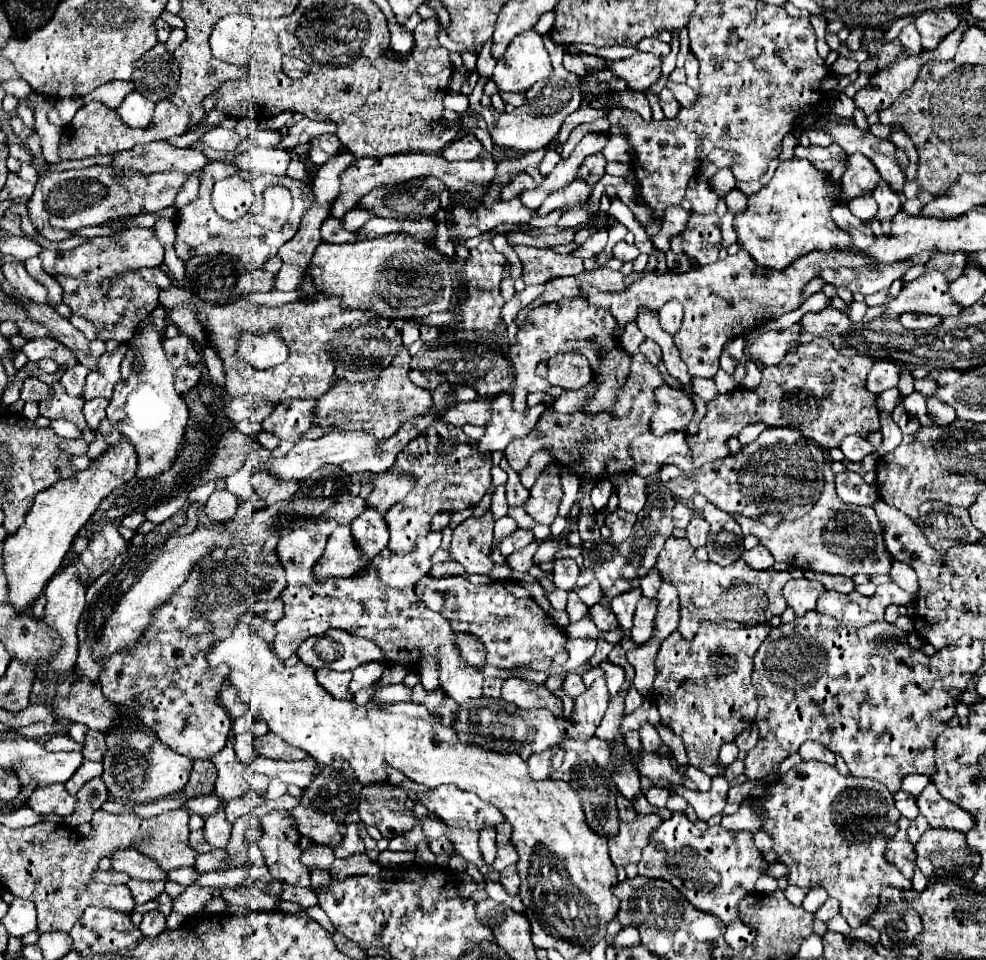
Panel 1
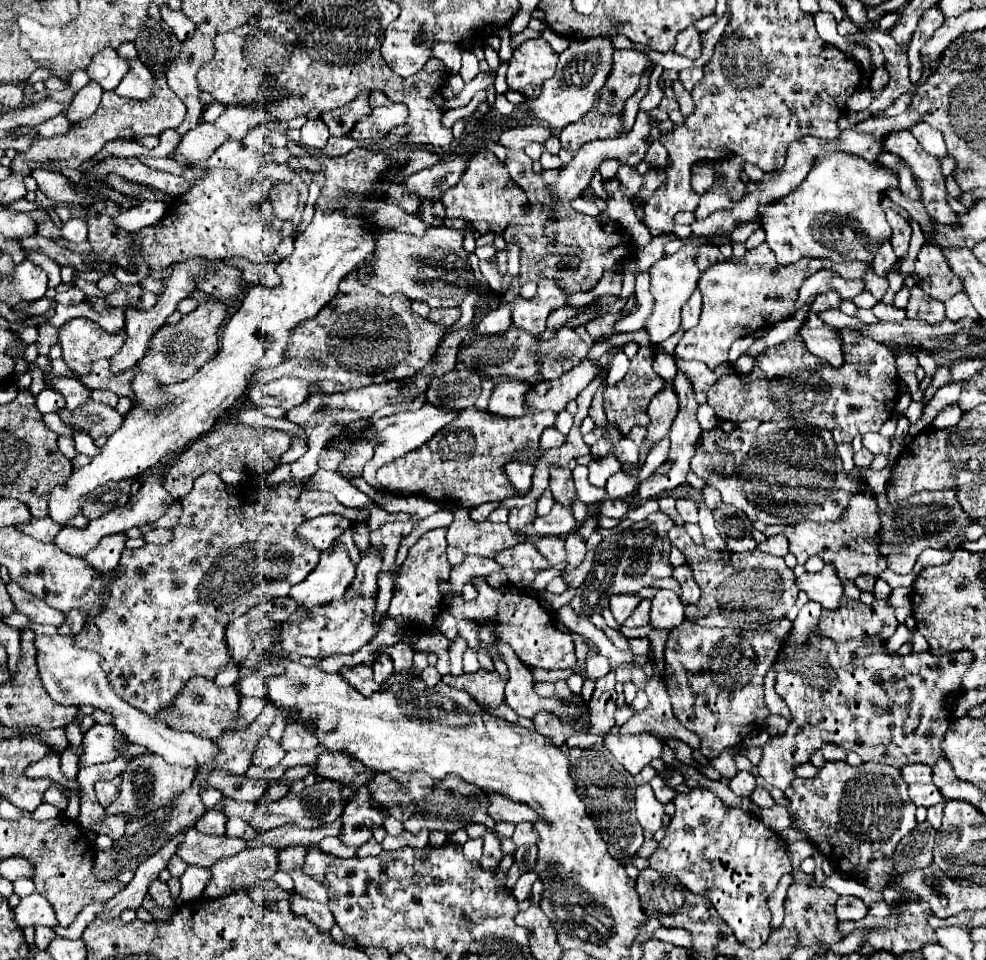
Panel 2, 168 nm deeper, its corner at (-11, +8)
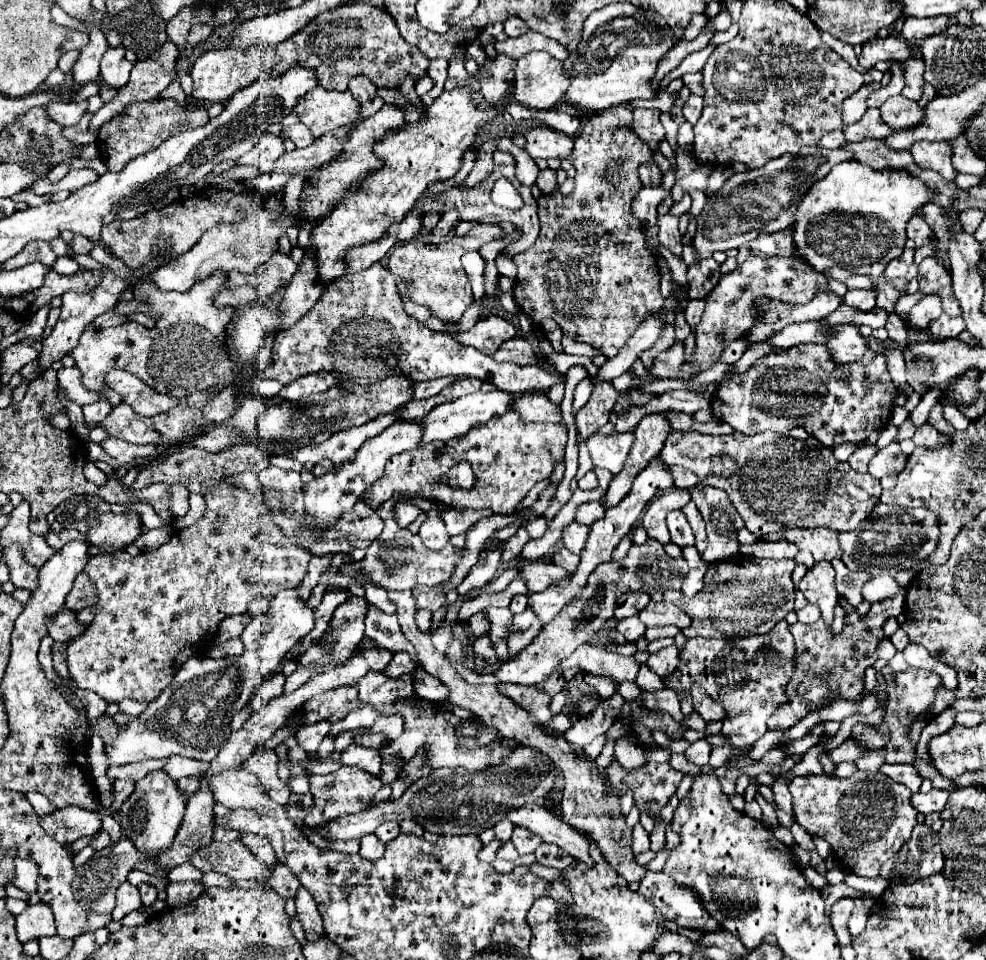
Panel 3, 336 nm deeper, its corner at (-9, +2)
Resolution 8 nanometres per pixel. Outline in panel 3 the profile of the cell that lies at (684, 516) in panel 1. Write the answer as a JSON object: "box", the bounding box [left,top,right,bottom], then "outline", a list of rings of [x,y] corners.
{"box":[667,511,693,549],"outline":[[[671,511],[667,515],[667,527],[671,533],[671,541],[675,545],[679,545],[681,549],[693,545],[693,531],[691,531],[691,525],[687,523],[683,511]]]}

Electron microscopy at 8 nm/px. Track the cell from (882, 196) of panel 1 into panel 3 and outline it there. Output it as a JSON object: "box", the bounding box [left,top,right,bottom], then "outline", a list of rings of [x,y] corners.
{"box":[885,243,917,279],"outline":[[[907,243],[907,245],[905,245],[905,251],[903,251],[903,255],[901,255],[899,259],[893,259],[893,261],[889,261],[889,265],[885,267],[885,277],[887,277],[887,279],[905,277],[905,275],[907,275],[907,269],[909,269],[909,265],[913,263],[915,249],[917,249],[917,245],[915,245],[915,243]]]}

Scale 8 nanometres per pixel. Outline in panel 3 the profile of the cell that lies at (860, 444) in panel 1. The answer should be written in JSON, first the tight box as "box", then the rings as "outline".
{"box":[869,443,907,479],"outline":[[[891,443],[871,459],[869,473],[877,479],[885,475],[899,475],[905,469],[905,463],[907,463],[907,457],[901,453],[899,443]]]}

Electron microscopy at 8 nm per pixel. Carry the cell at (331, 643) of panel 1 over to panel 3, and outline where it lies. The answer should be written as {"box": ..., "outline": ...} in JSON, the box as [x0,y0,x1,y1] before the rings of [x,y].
{"box":[415,669,449,703],"outline":[[[417,669],[415,691],[417,691],[417,697],[421,697],[429,703],[447,703],[449,701],[449,687],[445,683],[441,683],[437,677],[425,673],[423,669]]]}

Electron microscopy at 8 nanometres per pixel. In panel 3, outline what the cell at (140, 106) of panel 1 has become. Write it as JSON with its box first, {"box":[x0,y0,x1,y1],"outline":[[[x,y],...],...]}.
{"box":[101,47,133,89],"outline":[[[109,47],[101,59],[101,81],[111,85],[113,89],[119,89],[127,85],[129,71],[133,63],[125,59],[125,47]]]}

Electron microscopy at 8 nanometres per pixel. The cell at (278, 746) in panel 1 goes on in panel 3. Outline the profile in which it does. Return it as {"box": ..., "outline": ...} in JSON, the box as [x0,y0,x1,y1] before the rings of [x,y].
{"box":[295,721,331,753],"outline":[[[319,721],[319,723],[311,723],[311,725],[305,725],[295,737],[299,741],[299,745],[307,751],[307,753],[315,753],[321,745],[321,741],[329,735],[329,729],[331,729],[331,723],[329,721]]]}

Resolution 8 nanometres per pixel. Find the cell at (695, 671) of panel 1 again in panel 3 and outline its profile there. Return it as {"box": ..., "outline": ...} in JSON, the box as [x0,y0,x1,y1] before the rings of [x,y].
{"box":[663,621,795,747],"outline":[[[779,621],[769,633],[765,635],[753,635],[753,637],[743,637],[743,639],[703,639],[695,637],[687,641],[687,647],[679,655],[679,667],[663,677],[667,687],[679,691],[679,689],[689,689],[693,683],[701,685],[713,699],[721,701],[727,709],[727,719],[723,721],[723,733],[731,739],[733,747],[747,747],[753,745],[759,737],[765,735],[767,731],[767,719],[787,703],[785,689],[793,677],[793,667],[795,667],[795,641],[789,631],[787,621]]]}

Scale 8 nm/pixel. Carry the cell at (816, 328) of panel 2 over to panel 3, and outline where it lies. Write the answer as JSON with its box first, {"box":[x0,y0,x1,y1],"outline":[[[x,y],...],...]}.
{"box":[827,325,867,363],"outline":[[[837,325],[837,335],[827,343],[833,359],[837,363],[853,363],[859,361],[867,351],[867,339],[859,333],[859,327],[855,325]]]}

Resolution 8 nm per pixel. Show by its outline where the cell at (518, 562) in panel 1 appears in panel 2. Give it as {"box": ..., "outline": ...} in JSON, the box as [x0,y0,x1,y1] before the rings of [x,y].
{"box":[535,535,565,565],"outline":[[[545,535],[535,543],[535,549],[545,555],[545,559],[551,565],[557,565],[561,561],[565,561],[565,547],[563,547],[563,539],[561,537],[553,537],[553,535]]]}

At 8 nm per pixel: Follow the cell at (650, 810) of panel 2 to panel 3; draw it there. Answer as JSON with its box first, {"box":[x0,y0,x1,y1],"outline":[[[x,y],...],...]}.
{"box":[631,823,649,857],"outline":[[[637,823],[633,827],[633,843],[631,843],[631,853],[637,857],[641,853],[649,851],[649,835],[645,833],[645,829],[641,827],[641,823]]]}

